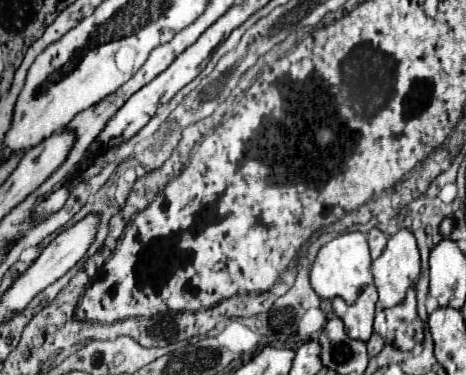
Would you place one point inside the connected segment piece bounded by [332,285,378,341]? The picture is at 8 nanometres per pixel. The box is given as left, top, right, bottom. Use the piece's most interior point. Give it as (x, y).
(358, 317)

